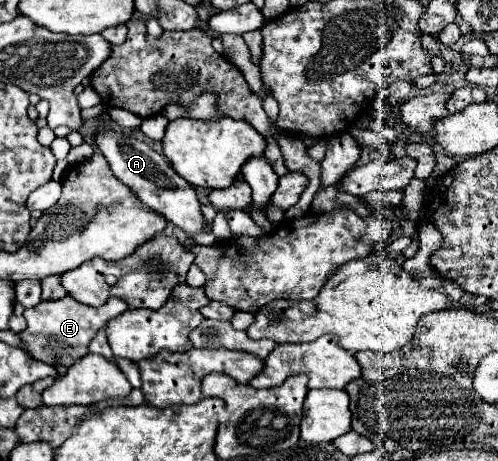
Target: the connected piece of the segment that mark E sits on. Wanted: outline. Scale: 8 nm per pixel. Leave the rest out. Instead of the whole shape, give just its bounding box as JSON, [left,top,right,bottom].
[19,297,127,365]

